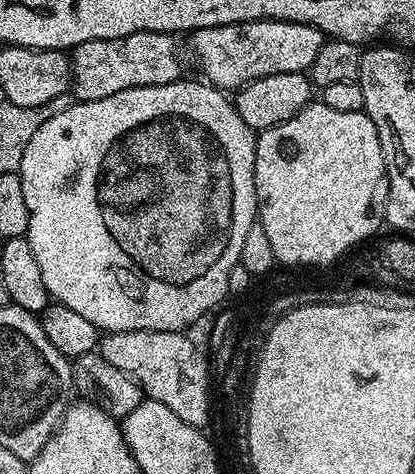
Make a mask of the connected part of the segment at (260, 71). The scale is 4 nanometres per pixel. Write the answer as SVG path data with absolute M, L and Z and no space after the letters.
M251 20L197 28L191 33L192 56L205 72L207 83L221 90L239 90L270 74L307 73L326 37L314 26L289 20Z

